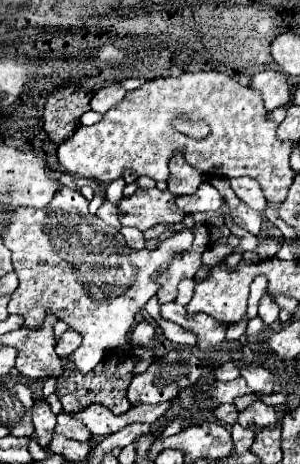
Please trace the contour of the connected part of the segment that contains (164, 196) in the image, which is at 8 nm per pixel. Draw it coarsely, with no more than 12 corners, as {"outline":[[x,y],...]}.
{"outline":[[138,189],[118,205],[120,223],[146,231],[178,225],[170,191]]}

